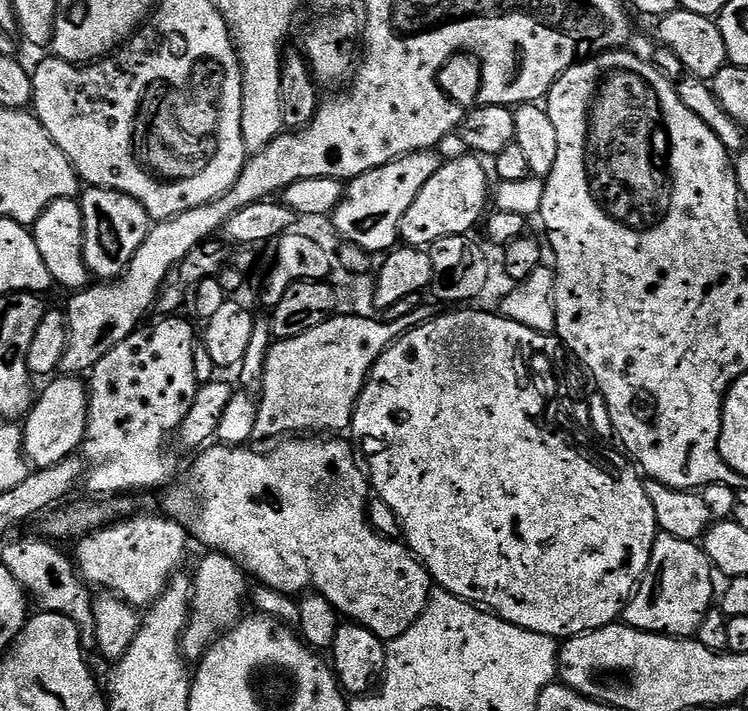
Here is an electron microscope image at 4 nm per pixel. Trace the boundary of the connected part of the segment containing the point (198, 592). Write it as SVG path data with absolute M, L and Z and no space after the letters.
M212 552L197 566L192 582L192 607L190 619L180 637L180 653L185 661L199 662L208 652L213 640L236 627L245 615L244 595L248 592L249 577L234 560L221 552Z

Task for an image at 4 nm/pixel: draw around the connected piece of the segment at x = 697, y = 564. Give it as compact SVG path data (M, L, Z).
M657 535L648 569L628 601L622 613L623 619L632 628L657 632L659 636L695 637L701 622L714 604L712 576L714 577L713 566L699 543Z

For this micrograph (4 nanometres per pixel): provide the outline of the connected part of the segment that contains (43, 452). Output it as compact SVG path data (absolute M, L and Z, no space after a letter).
M60 374L49 379L44 389L39 389L34 403L22 420L24 433L24 458L33 469L49 468L73 455L83 445L88 434L88 384L79 375Z

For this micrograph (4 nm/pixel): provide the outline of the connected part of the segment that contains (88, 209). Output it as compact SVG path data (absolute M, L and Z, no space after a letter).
M91 186L83 189L78 203L84 219L84 264L89 273L100 282L111 282L123 276L128 271L128 263L134 258L138 246L142 246L142 242L148 237L150 217L147 210L134 198L130 198L130 194Z

